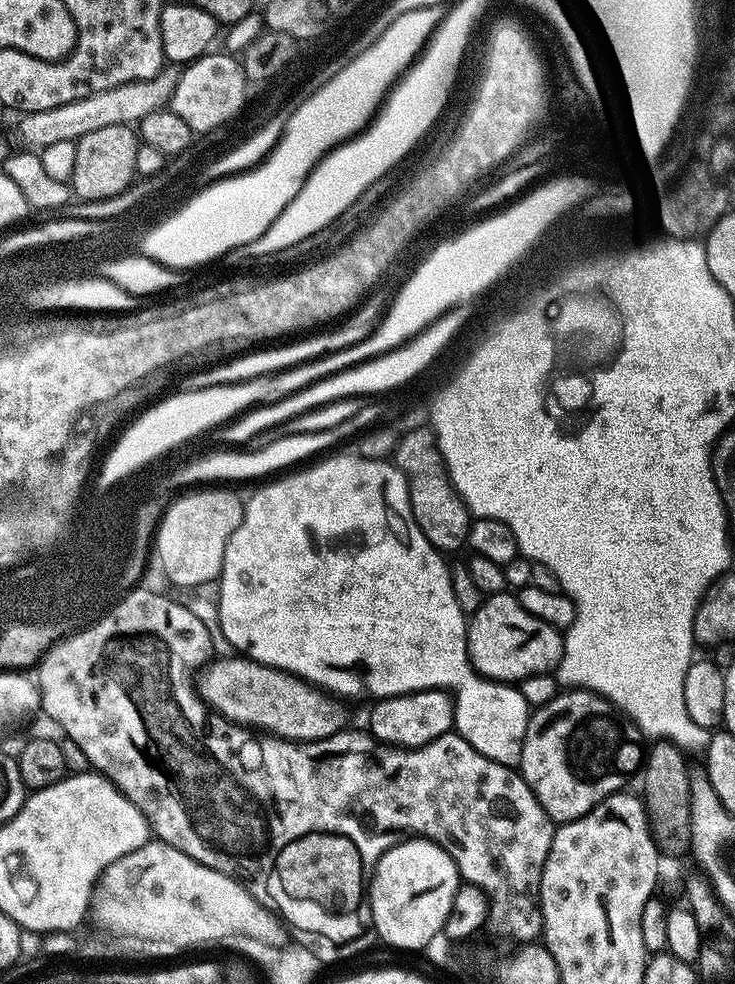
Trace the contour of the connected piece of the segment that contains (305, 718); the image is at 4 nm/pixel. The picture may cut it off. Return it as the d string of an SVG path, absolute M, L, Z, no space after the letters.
M232 654L229 660L216 660L204 673L198 676L198 695L213 713L225 716L225 721L236 726L243 726L249 730L257 730L273 738L292 740L302 744L309 744L311 740L328 740L335 732L341 731L348 720L348 716L334 704L321 689L311 685L299 676L292 676L277 668L259 664L257 660L250 660L240 654Z

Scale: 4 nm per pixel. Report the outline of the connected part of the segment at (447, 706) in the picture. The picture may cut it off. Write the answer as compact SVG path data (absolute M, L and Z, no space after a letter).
M431 688L426 692L411 692L405 696L388 696L375 701L368 716L367 731L372 739L394 749L415 750L434 742L442 734L453 731L456 705L449 693Z

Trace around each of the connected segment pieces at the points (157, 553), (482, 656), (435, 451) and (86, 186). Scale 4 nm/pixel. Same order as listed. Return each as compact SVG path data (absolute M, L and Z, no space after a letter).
M208 486L203 490L192 490L187 494L177 495L166 508L155 532L154 556L160 563L160 572L168 575L170 583L177 584L180 588L200 588L211 580L213 583L219 577L224 565L226 542L230 534L234 534L234 530L238 530L238 526L244 521L245 506L242 496L240 500L238 493L227 492L224 488L227 487Z
M511 591L485 595L480 608L468 620L468 656L472 660L472 667L487 680L519 682L531 676L547 676L559 669L563 653L564 637L561 629L542 622L542 618L534 618L530 610L522 607L519 595Z
M410 429L397 439L394 463L408 483L410 494L410 510L414 514L414 522L426 534L426 538L441 553L456 552L468 542L468 526L470 513L464 500L456 493L452 479L448 477L448 468L444 465L444 456L440 452L440 444L436 441L436 433L430 429Z
M127 124L102 126L102 130L94 130L91 134L83 136L81 140L77 140L74 150L74 174L70 181L73 193L81 201L109 199L111 196L122 194L137 179L136 159L140 145L137 129Z

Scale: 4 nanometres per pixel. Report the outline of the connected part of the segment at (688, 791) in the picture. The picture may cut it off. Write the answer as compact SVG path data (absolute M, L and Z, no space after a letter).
M661 739L653 744L647 751L642 768L642 799L649 824L656 839L656 847L663 855L686 854L692 840L692 773L688 770L685 753L676 744Z

